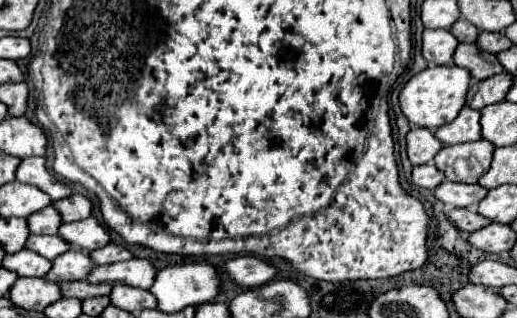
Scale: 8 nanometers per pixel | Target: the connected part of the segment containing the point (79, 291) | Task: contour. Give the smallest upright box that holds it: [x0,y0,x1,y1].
[61,281,111,299]

